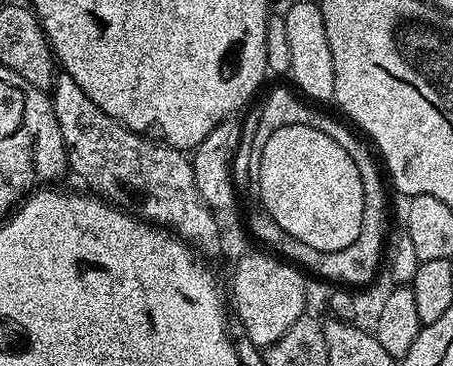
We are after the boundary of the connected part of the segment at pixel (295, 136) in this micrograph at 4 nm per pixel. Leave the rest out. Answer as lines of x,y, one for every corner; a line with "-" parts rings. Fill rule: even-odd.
286,125
273,131
264,147
260,161
260,175
257,186
262,208
293,239
317,246
317,249
337,249
347,245
359,230
361,178
353,159
347,151
329,139
325,131
317,131
313,125

